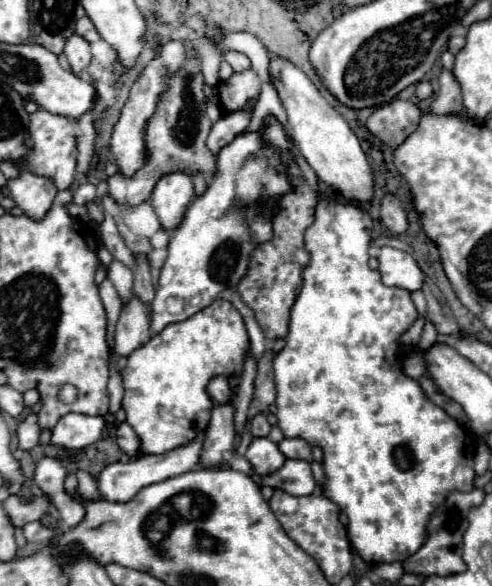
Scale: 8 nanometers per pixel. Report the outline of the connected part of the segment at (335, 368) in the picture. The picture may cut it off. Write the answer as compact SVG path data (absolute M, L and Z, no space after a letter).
M321 198L317 208L315 208L315 222L307 228L305 232L305 250L309 252L309 264L303 268L303 286L301 292L291 308L291 322L289 322L289 334L285 338L285 348L275 356L275 388L277 388L277 424L283 430L287 438L301 438L307 440L311 446L319 446L323 450L323 468L327 476L327 486L323 494L335 502L341 512L349 518L347 534L359 556L369 562L369 564L383 564L383 562L403 562L423 542L427 540L427 518L435 512L435 506L451 494L451 490L471 490L475 472L473 472L473 456L475 456L475 436L457 424L443 408L431 402L431 398L423 392L417 380L409 378L403 372L403 362L401 362L401 344L399 338L409 330L409 326L417 320L417 310L411 300L411 294L403 288L389 288L381 282L381 274L377 270L371 270L367 260L369 260L369 244L371 244L371 228L373 220L371 216L355 202L341 202L337 198Z

